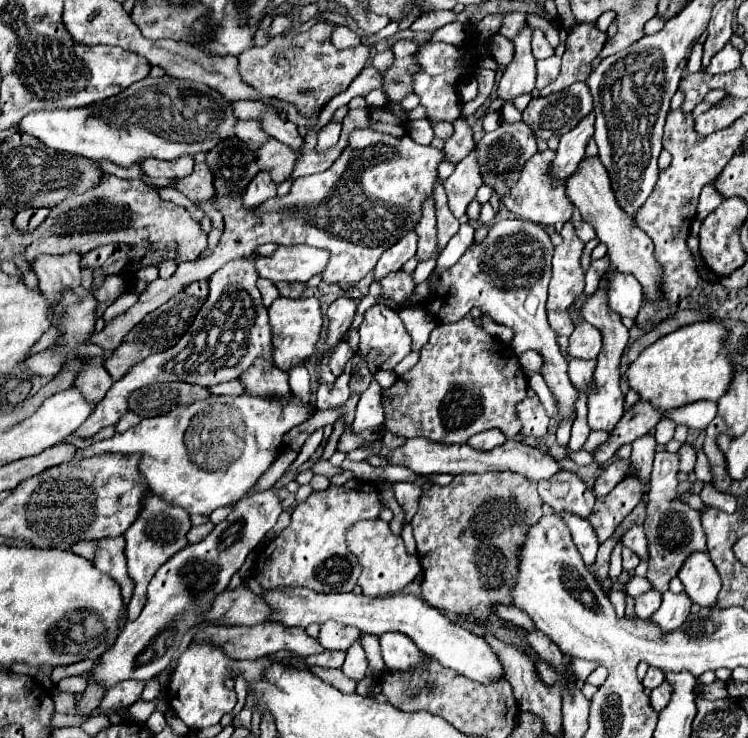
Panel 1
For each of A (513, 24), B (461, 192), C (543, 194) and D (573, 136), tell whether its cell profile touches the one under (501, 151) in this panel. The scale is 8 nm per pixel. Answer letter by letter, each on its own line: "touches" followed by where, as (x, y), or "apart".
A: apart
B: touches (478, 167)
C: touches (519, 177)
D: apart

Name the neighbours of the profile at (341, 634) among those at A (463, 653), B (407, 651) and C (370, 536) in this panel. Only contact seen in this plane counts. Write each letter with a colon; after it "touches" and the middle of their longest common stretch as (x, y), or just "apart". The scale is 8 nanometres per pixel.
A: touches (342, 623)
B: apart
C: apart

